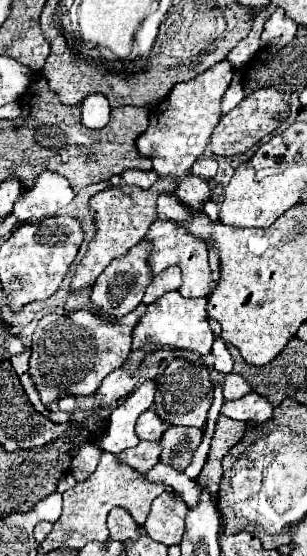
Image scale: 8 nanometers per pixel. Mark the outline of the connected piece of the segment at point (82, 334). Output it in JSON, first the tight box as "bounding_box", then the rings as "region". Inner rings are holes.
{"bounding_box":[30,304,146,406],"region":[[[140,304],[134,312],[122,320],[104,322],[100,316],[88,310],[76,310],[70,314],[50,312],[38,320],[32,334],[32,356],[30,356],[30,376],[40,394],[40,400],[48,406],[64,396],[90,396],[96,392],[100,380],[112,370],[120,368],[128,358],[132,346],[132,330],[144,316],[146,304]]]}

